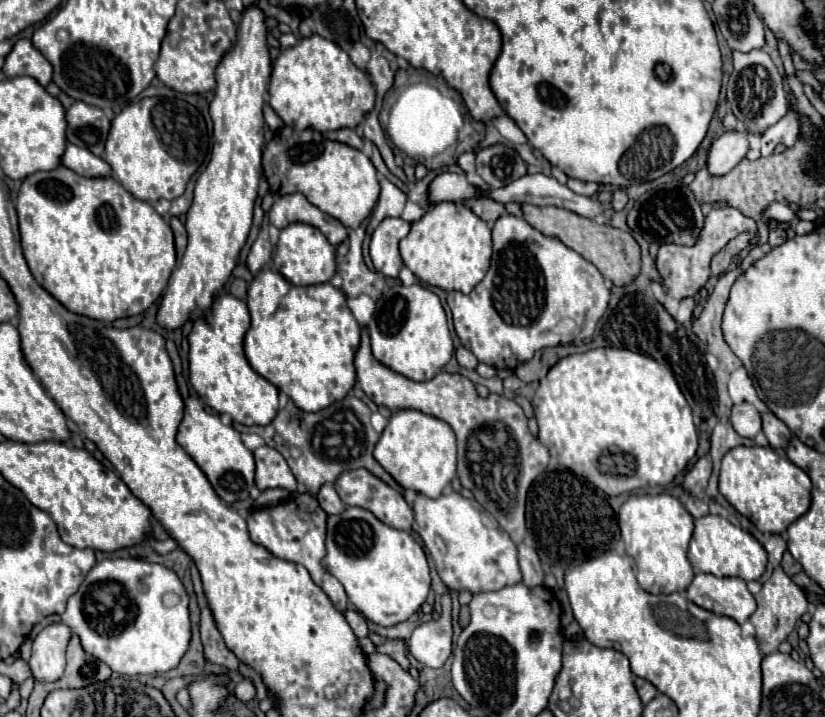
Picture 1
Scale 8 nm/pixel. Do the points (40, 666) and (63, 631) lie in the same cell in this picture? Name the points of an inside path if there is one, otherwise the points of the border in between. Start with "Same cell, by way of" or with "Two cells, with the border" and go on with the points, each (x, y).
Same cell, by way of (42, 661)

